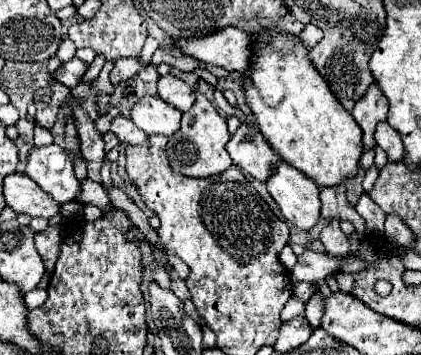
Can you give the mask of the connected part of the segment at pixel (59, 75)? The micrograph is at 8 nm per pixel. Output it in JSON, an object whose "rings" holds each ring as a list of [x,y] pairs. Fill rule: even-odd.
{"rings":[[[72,58],[70,62],[62,64],[62,66],[56,70],[54,78],[56,78],[60,84],[68,86],[68,88],[76,88],[78,84],[82,84],[86,70],[88,70],[88,64],[86,64],[86,62],[78,60],[78,58]]]}

